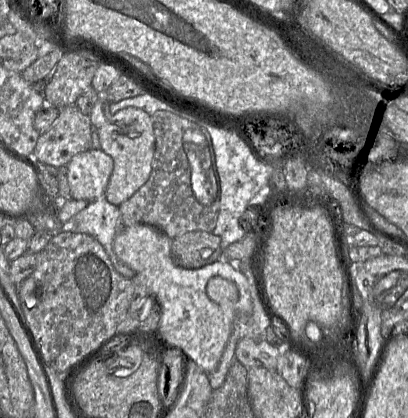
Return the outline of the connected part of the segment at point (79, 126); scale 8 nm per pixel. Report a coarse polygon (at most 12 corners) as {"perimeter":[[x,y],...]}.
{"perimeter":[[75,105],[40,134],[32,158],[65,168],[91,148],[89,115]]}

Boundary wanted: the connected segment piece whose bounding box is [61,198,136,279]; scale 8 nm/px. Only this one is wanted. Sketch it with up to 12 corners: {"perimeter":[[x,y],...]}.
{"perimeter":[[106,198],[91,201],[62,225],[87,234],[104,248],[116,271],[136,274],[114,251],[124,229],[118,206]]}

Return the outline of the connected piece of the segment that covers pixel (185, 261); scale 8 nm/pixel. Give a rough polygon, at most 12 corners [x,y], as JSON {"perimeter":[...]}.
{"perimeter":[[191,231],[172,239],[172,261],[187,269],[218,261],[223,241]]}

